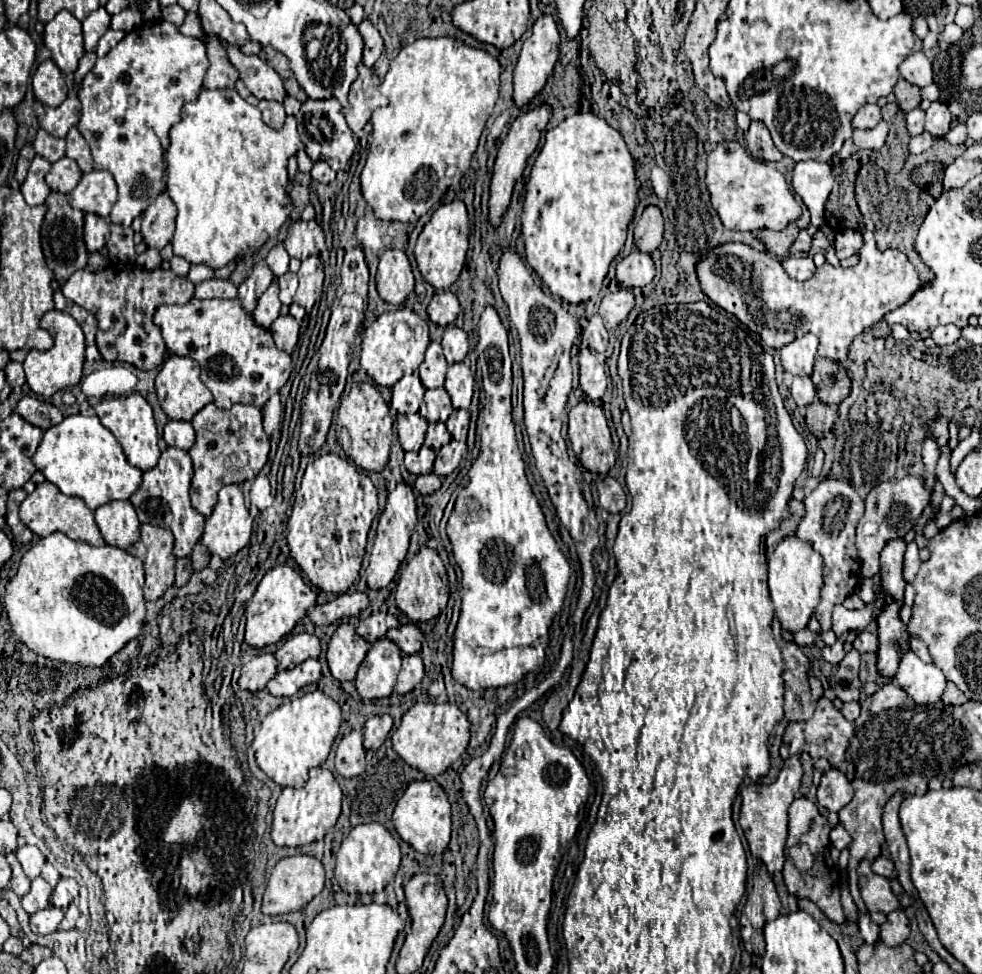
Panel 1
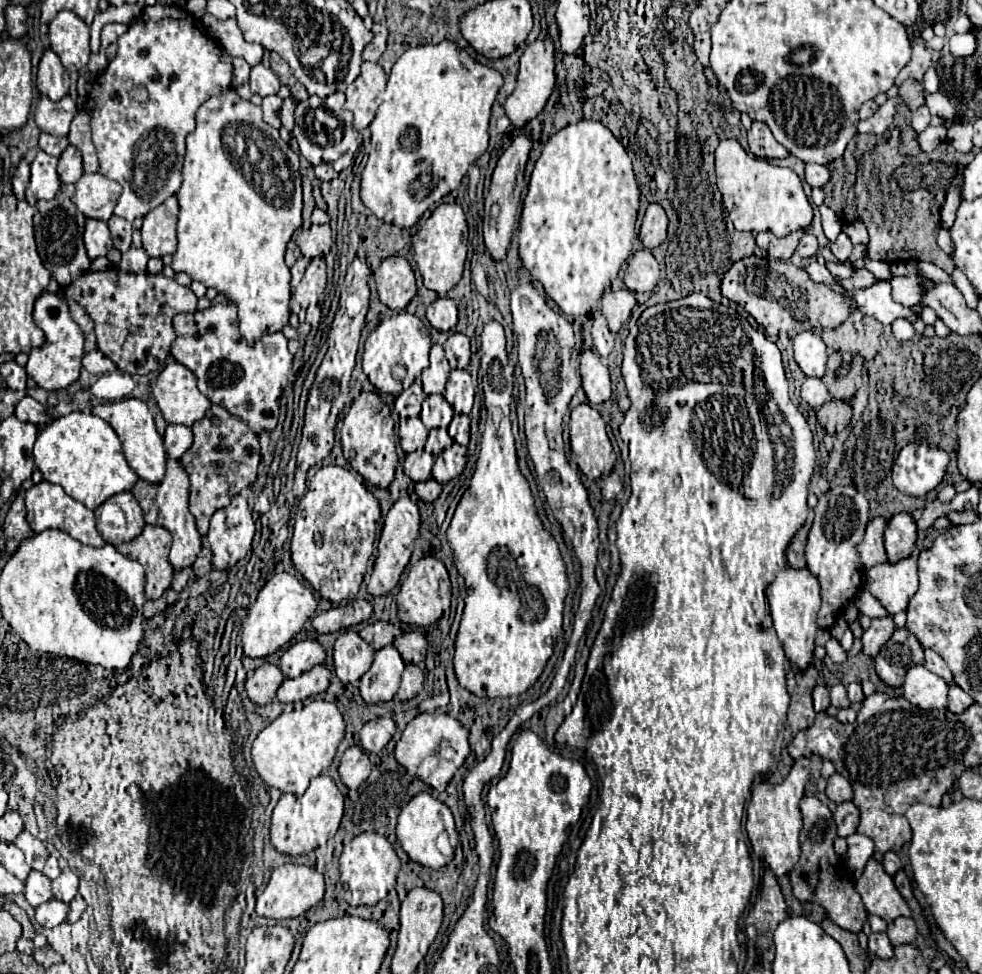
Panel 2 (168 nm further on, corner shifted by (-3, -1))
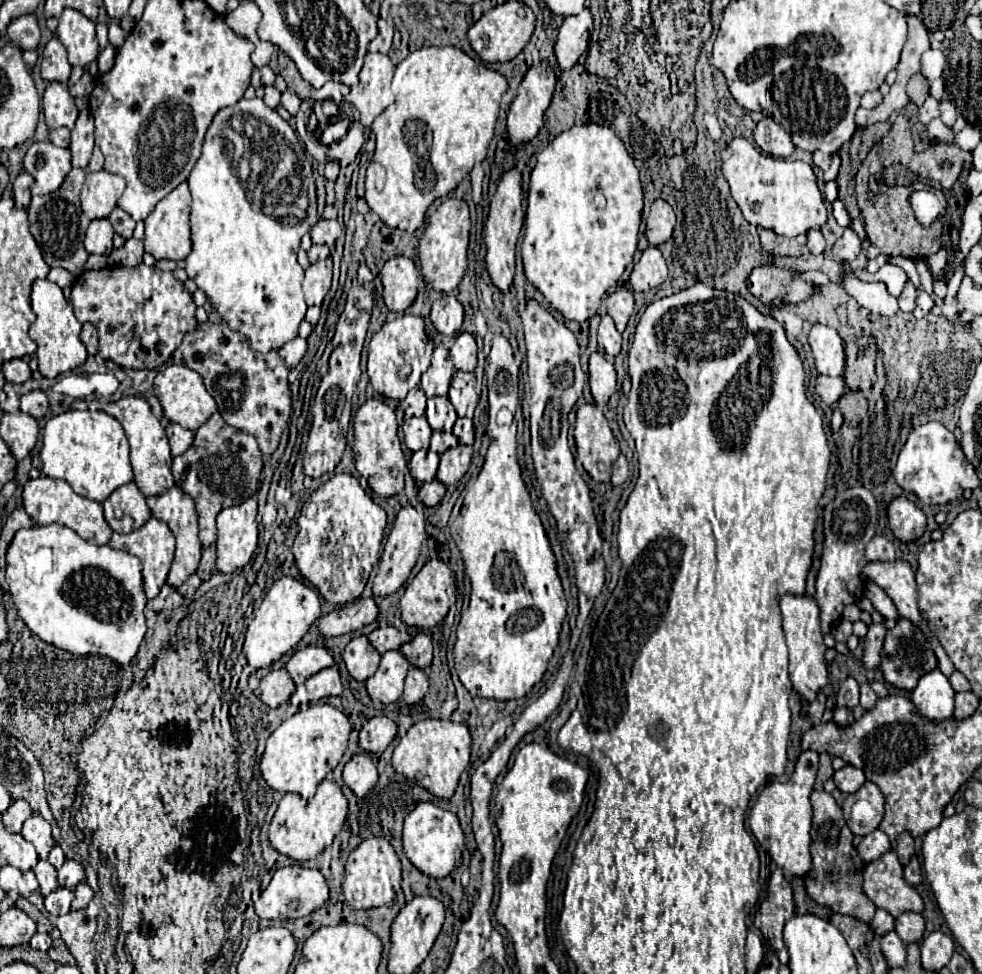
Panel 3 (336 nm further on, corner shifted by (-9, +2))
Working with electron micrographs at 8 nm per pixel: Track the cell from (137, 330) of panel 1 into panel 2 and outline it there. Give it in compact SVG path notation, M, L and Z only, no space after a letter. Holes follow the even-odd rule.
M119 268L85 272L65 288L63 296L79 302L95 322L97 348L111 358L119 370L137 376L145 376L165 366L175 340L175 314L195 312L197 308L197 298L191 288L179 286L175 280L165 278L163 274L131 274Z

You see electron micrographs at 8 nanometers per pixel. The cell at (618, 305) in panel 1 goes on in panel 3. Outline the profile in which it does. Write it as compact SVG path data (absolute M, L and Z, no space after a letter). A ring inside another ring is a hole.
M617 289L615 293L611 293L605 301L605 307L607 307L607 313L613 317L615 321L615 327L617 331L623 331L627 321L629 321L629 315L633 313L633 293L627 291L627 289Z

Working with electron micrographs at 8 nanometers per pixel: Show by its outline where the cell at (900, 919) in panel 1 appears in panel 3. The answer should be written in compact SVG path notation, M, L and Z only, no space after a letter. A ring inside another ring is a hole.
M903 913L895 919L895 933L901 937L903 943L921 943L925 931L925 921L919 913Z

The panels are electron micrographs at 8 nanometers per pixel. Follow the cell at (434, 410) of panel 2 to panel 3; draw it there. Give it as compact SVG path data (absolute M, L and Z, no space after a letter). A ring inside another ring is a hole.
M438 396L427 400L426 419L433 431L452 431L458 415L448 396Z

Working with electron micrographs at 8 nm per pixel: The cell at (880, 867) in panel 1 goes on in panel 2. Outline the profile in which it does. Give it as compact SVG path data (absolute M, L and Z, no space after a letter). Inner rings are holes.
M887 852L883 866L885 866L885 872L887 872L889 876L895 876L895 874L901 870L903 864L901 864L901 860L899 860L899 856L897 856L895 852Z

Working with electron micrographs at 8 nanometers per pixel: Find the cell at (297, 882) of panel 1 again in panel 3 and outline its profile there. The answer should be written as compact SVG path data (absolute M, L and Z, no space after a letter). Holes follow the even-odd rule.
M281 867L275 871L269 887L261 891L261 897L255 903L255 911L261 919L273 919L273 921L285 921L285 919L297 919L313 913L329 899L329 887L325 877L319 869L305 869L305 867Z

